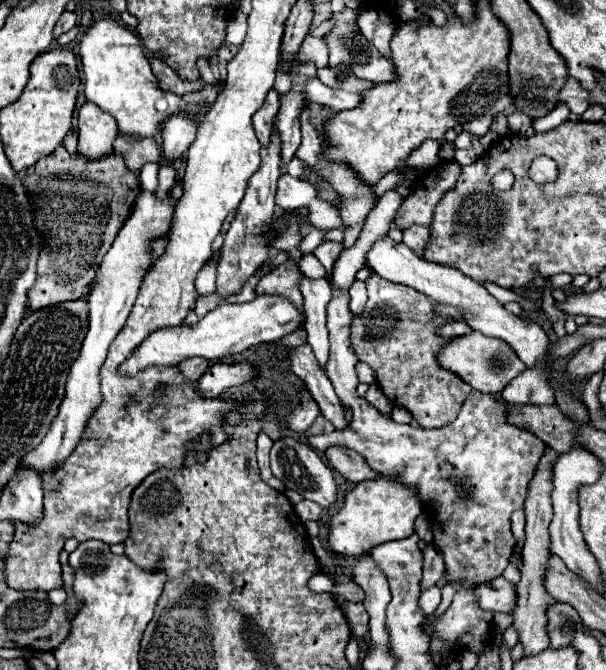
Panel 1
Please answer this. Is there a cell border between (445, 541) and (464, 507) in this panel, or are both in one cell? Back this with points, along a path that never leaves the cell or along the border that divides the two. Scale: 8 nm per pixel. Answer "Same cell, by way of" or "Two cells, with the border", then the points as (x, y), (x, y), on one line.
Same cell, by way of (449, 538)

